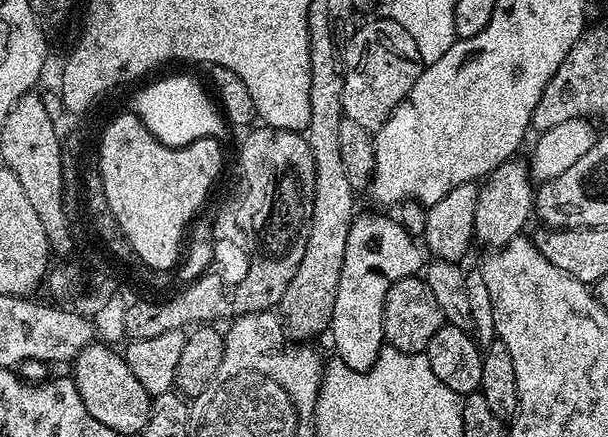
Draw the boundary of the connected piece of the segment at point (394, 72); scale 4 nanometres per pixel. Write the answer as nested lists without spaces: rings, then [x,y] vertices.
[[[377,18],[349,36],[342,102],[343,116],[371,133],[377,133],[384,121],[392,117],[400,101],[404,101],[412,85],[416,85],[416,77],[420,77],[424,66],[420,49],[416,49],[416,41],[412,41],[408,29],[404,29],[404,25],[396,25],[396,21],[391,19]]]

